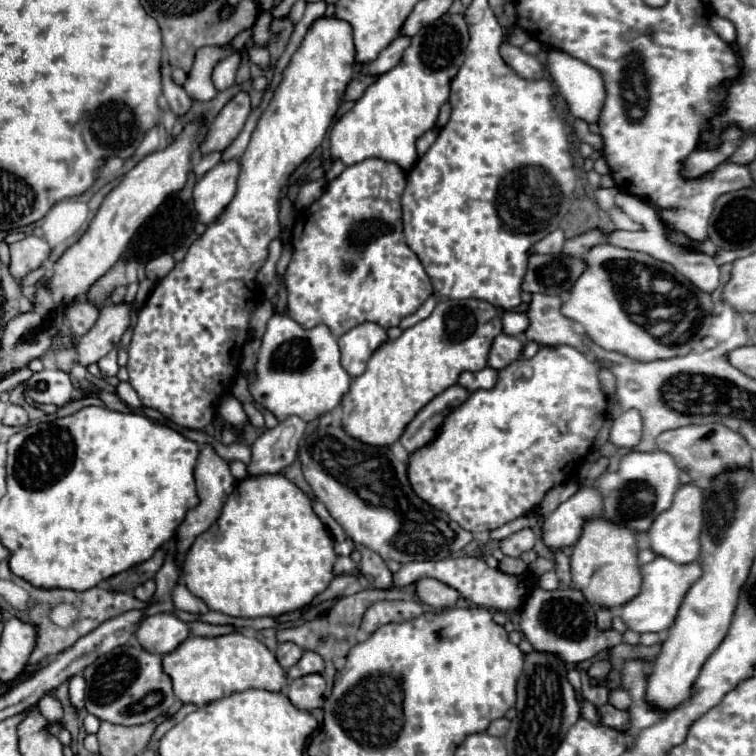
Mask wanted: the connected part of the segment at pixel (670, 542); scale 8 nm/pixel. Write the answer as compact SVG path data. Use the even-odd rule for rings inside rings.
M681 485L675 493L673 505L655 519L651 531L647 531L651 551L655 555L663 555L675 563L693 563L699 557L699 535L703 527L703 493L697 485Z

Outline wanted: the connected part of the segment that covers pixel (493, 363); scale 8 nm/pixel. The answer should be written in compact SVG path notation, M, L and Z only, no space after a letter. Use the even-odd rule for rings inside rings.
M497 335L495 337L495 343L491 345L491 351L489 351L489 367L493 369L503 369L507 367L511 361L515 361L523 349L523 341L517 339L517 337L511 337L511 335Z

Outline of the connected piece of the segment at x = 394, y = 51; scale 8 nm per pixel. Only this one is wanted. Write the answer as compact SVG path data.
M397 37L395 41L391 41L375 61L371 63L363 63L361 65L361 73L363 75L381 75L385 71L389 71L391 67L395 67L401 61L403 51L409 47L409 37Z

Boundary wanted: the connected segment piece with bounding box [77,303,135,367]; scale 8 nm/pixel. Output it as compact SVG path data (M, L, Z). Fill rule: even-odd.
M133 303L105 305L99 313L97 323L89 333L79 339L77 345L77 363L87 367L89 363L97 363L103 355L107 355L113 347L119 345L121 335L127 331L131 323Z

